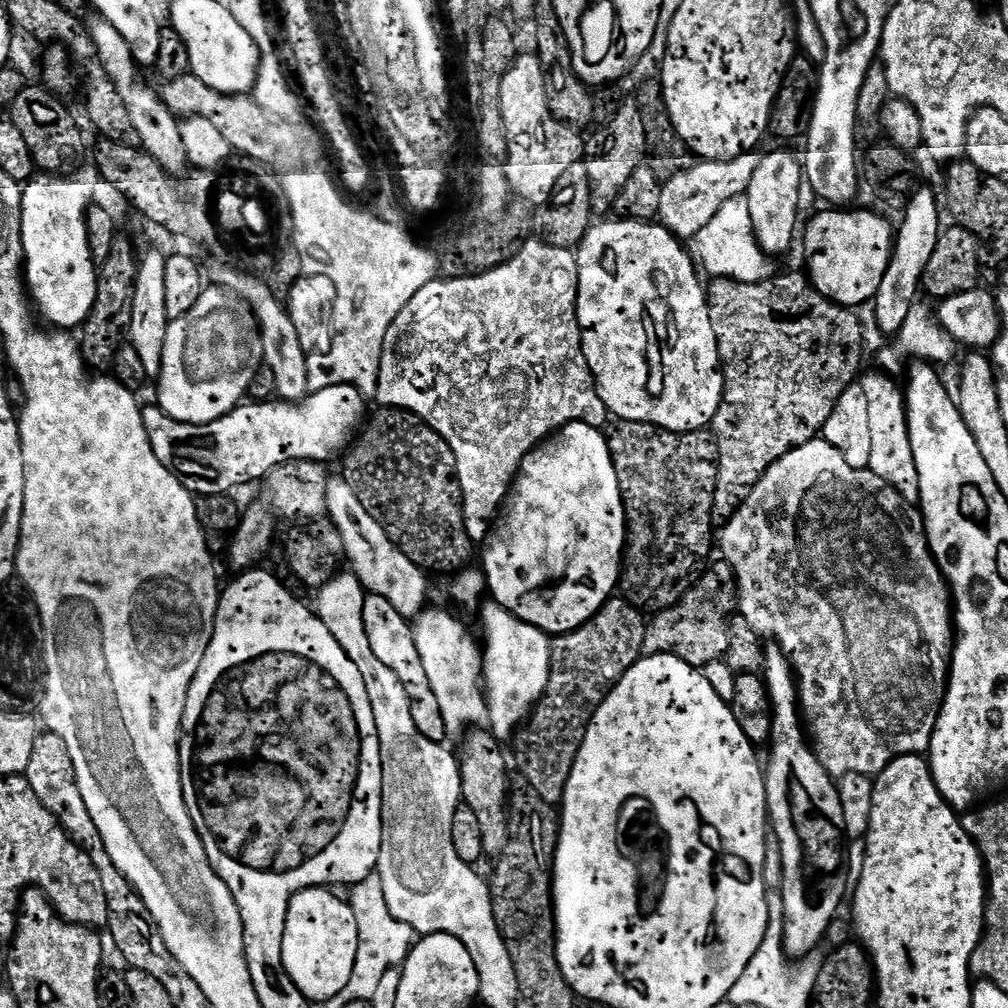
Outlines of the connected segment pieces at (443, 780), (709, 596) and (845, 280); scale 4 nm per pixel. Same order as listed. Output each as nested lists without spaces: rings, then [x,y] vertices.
[[[337,574],[323,588],[319,589],[315,593],[316,604],[314,603],[314,608],[321,622],[326,626],[326,630],[330,630],[330,634],[334,634],[338,646],[342,646],[342,650],[346,650],[350,662],[354,662],[354,666],[358,666],[358,674],[362,674],[362,682],[366,682],[366,694],[370,698],[370,706],[374,710],[374,722],[378,726],[378,742],[380,743],[380,753],[382,754],[382,850],[376,863],[376,872],[382,878],[382,891],[386,893],[386,906],[390,906],[390,914],[394,914],[394,918],[398,918],[398,922],[406,922],[406,926],[410,926],[413,933],[420,936],[433,936],[441,932],[442,934],[450,934],[464,943],[466,950],[470,950],[470,958],[474,958],[475,968],[479,972],[479,999],[482,1004],[488,1001],[488,984],[514,984],[514,998],[520,1002],[522,997],[520,987],[518,986],[517,974],[510,959],[510,950],[506,950],[506,942],[502,938],[500,928],[496,925],[496,919],[494,918],[489,881],[485,877],[483,880],[476,873],[477,869],[473,865],[462,862],[462,858],[458,858],[458,850],[454,850],[454,838],[452,837],[454,814],[459,810],[462,803],[460,798],[460,761],[457,753],[453,749],[451,752],[448,746],[444,744],[435,744],[430,738],[426,738],[420,733],[420,724],[418,719],[416,720],[415,714],[412,713],[412,700],[408,697],[407,690],[404,689],[407,688],[405,681],[401,680],[397,672],[390,670],[390,666],[386,666],[386,662],[382,662],[382,658],[377,658],[374,655],[374,646],[370,646],[370,638],[366,638],[366,626],[362,618],[366,589],[355,574],[347,575]]]
[[[723,562],[714,564],[677,604],[655,613],[648,620],[644,656],[676,655],[682,662],[701,670],[708,663],[723,660],[728,653],[728,621],[738,608],[738,589],[732,567]]]
[[[828,210],[820,212],[808,224],[808,229],[803,229],[804,256],[808,259],[807,275],[812,285],[826,298],[844,308],[859,309],[859,304],[875,301],[882,280],[886,278],[886,270],[892,261],[894,251],[894,224],[876,212],[848,212],[852,210]]]

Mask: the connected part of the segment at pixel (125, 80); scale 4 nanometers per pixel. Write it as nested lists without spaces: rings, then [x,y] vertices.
[[[101,18],[94,20],[89,23],[88,27],[91,38],[96,44],[98,59],[110,76],[118,94],[126,103],[128,113],[133,120],[135,137],[140,138],[139,145],[144,151],[150,153],[169,175],[178,176],[178,173],[189,165],[188,154],[184,142],[182,142],[179,119],[164,104],[163,97],[157,91],[155,93],[142,80],[139,74],[141,71],[133,57],[133,52],[118,30],[106,20]]]

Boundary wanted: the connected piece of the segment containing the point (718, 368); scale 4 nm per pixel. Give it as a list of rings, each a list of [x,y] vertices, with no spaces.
[[[623,219],[593,223],[586,238],[575,249],[578,266],[576,317],[596,389],[617,421],[644,422],[670,432],[707,429],[724,401],[724,374],[714,326],[710,322],[708,294],[705,285],[700,285],[697,261],[690,252],[688,257],[684,249],[687,247],[663,224]]]

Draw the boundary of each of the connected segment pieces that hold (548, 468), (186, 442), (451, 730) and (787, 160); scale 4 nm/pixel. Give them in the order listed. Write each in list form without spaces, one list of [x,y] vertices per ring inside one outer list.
[[[579,422],[559,429],[554,439],[532,449],[520,463],[505,510],[486,541],[482,571],[491,599],[550,636],[584,625],[619,585],[627,539],[622,535],[612,462],[608,439],[601,429]]]
[[[336,385],[313,391],[296,403],[283,400],[245,402],[230,414],[206,424],[178,422],[161,410],[159,405],[147,405],[143,407],[143,425],[146,426],[155,457],[178,476],[188,492],[194,496],[218,493],[227,495],[235,491],[236,486],[265,479],[274,469],[284,464],[298,460],[326,464],[337,455],[338,458],[359,431],[365,419],[366,404],[367,399],[354,386]]]
[[[431,608],[421,612],[414,620],[418,668],[419,671],[424,671],[424,676],[428,679],[428,688],[436,699],[435,707],[446,722],[448,736],[460,738],[469,730],[488,724],[488,698],[483,681],[484,658],[477,637],[476,640],[472,637],[471,630],[458,617],[452,616],[444,608]]]
[[[772,152],[769,156],[761,159],[758,170],[755,171],[754,178],[750,182],[746,193],[746,199],[750,206],[750,216],[754,222],[756,230],[756,240],[760,243],[763,252],[775,254],[784,252],[792,244],[792,239],[797,239],[796,223],[800,220],[800,191],[804,188],[804,168],[800,165],[800,160],[792,152]]]

